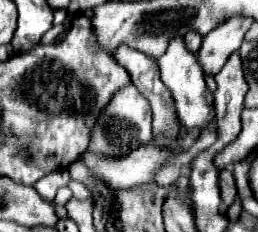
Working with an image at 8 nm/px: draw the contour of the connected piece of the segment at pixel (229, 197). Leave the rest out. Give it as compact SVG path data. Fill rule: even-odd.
M228 170L220 172L220 190L222 190L224 206L230 206L236 200L236 182L234 182L232 172L228 172Z

